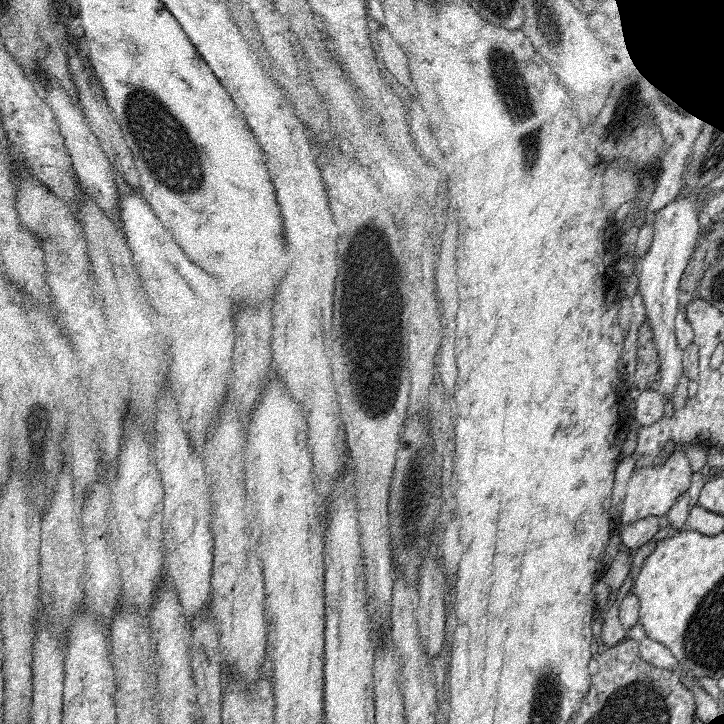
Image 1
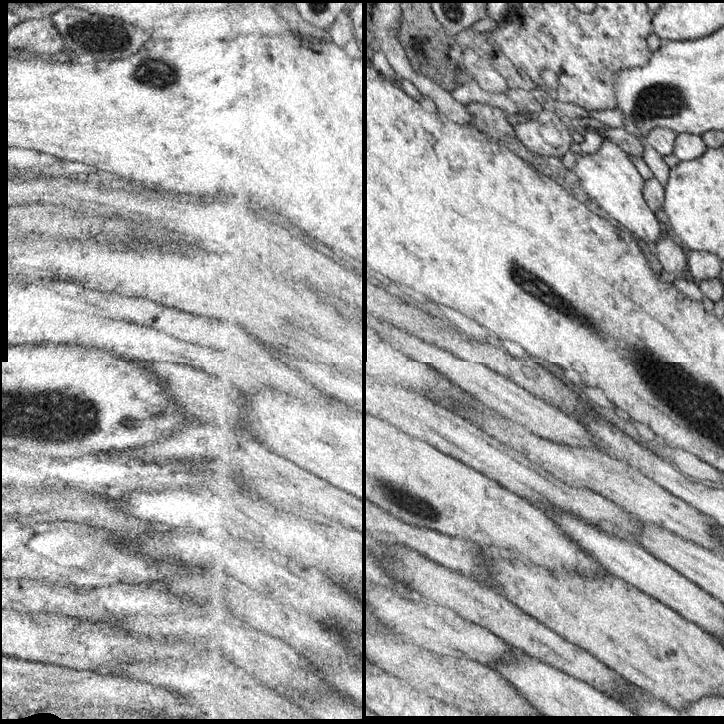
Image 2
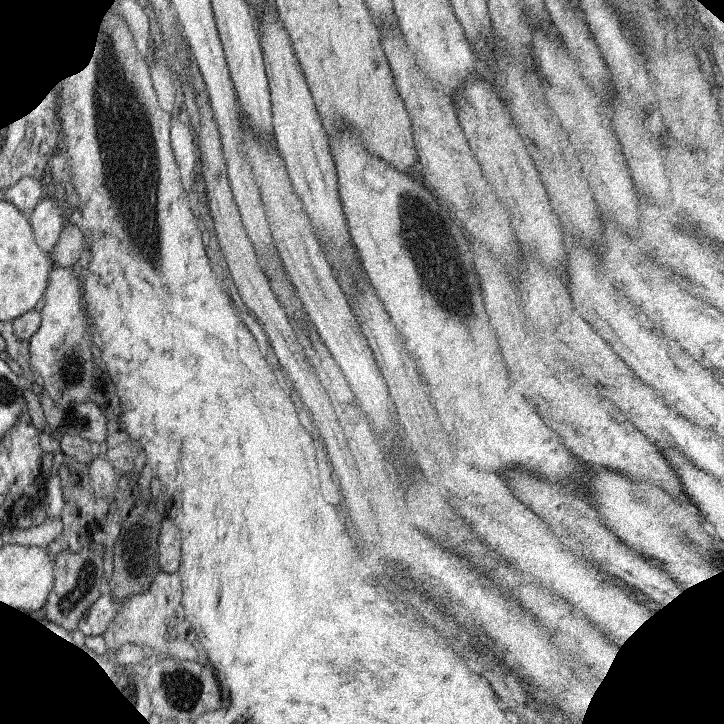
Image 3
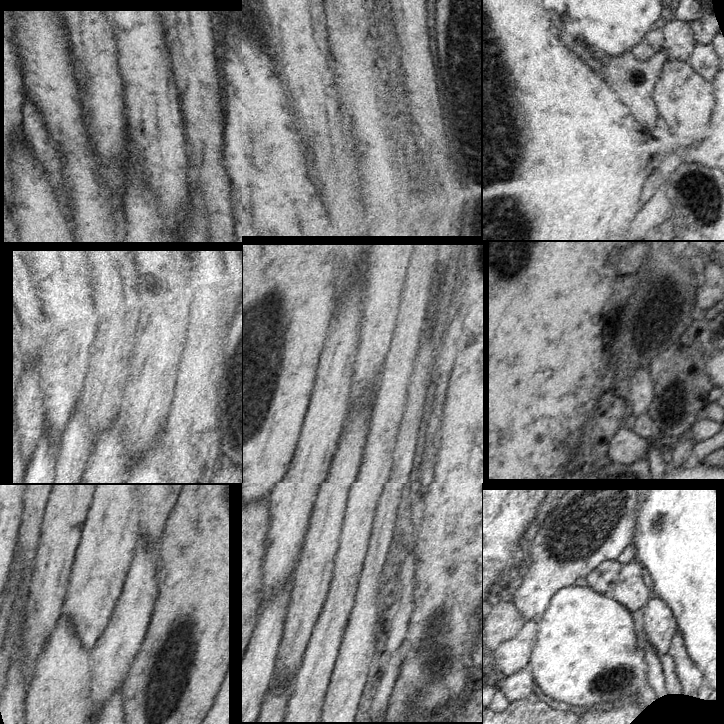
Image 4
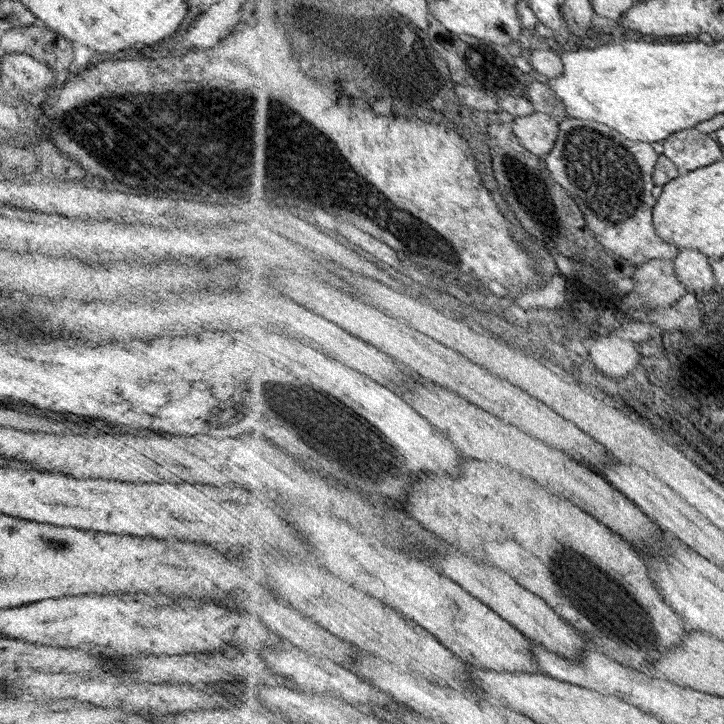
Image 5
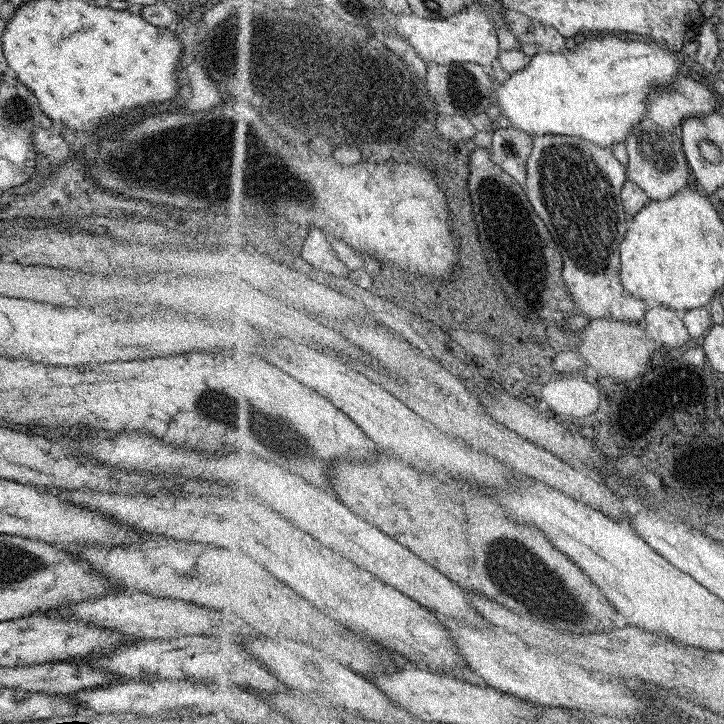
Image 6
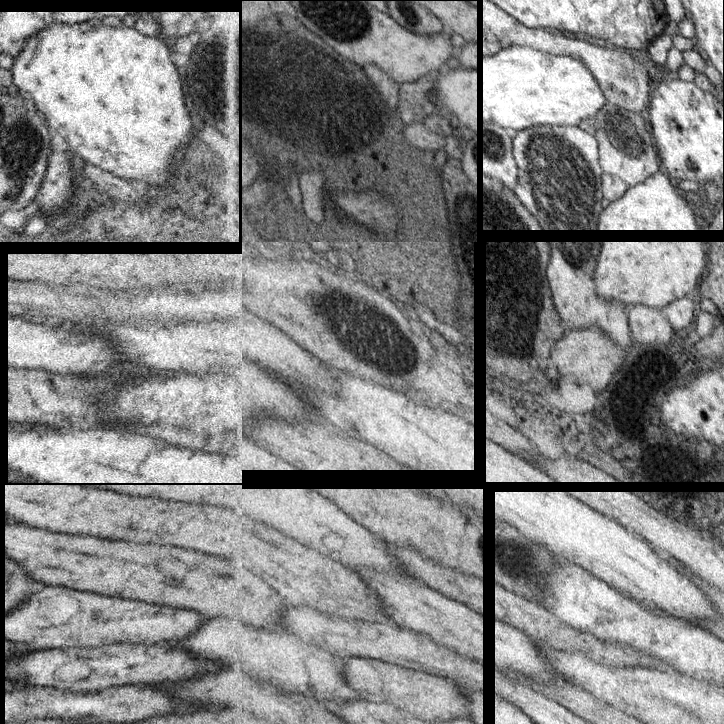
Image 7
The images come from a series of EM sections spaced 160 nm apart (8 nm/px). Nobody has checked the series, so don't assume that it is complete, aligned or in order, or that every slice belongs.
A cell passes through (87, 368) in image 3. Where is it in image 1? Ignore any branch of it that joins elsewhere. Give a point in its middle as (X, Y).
(651, 491)

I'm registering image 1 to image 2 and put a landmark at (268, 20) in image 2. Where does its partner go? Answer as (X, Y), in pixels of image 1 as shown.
(604, 97)

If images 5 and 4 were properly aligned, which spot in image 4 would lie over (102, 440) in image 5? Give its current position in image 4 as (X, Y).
(196, 122)

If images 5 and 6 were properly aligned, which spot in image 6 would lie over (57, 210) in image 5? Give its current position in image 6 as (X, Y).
(38, 232)

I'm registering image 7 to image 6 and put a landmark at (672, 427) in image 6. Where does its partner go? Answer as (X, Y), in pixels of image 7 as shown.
(676, 420)

